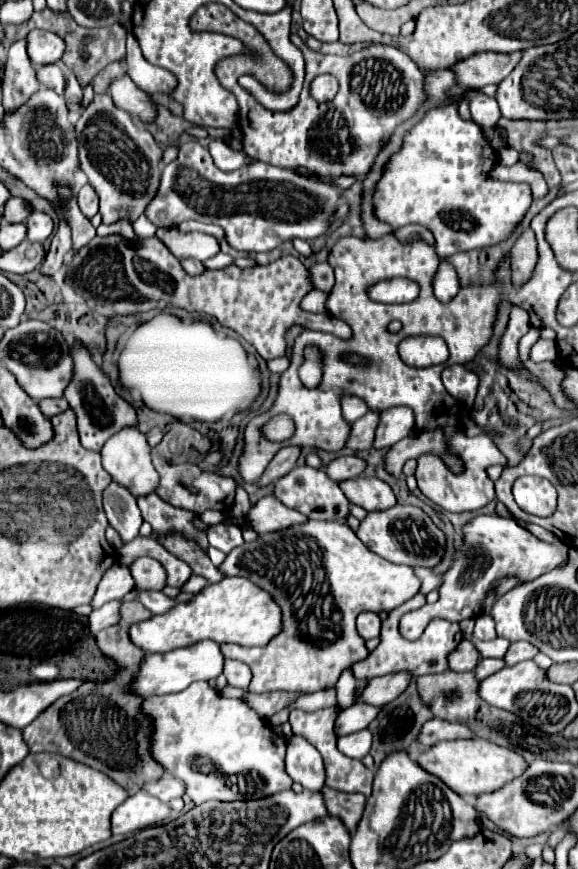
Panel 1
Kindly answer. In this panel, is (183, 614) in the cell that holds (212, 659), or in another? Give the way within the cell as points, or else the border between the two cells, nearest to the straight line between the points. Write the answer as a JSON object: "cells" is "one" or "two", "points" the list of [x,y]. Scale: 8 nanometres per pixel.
{"cells":"two","points":[[147,654],[165,653],[174,649],[189,647],[205,640],[217,641],[221,644]]}

